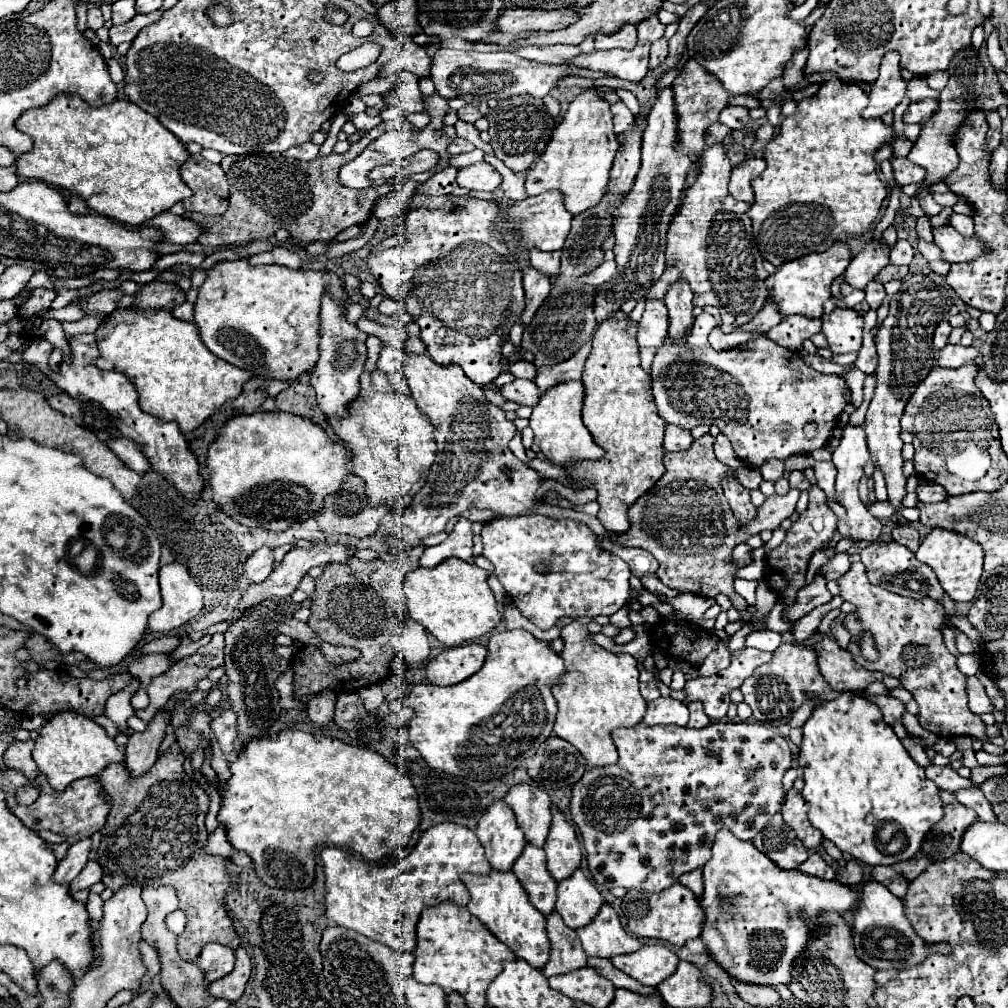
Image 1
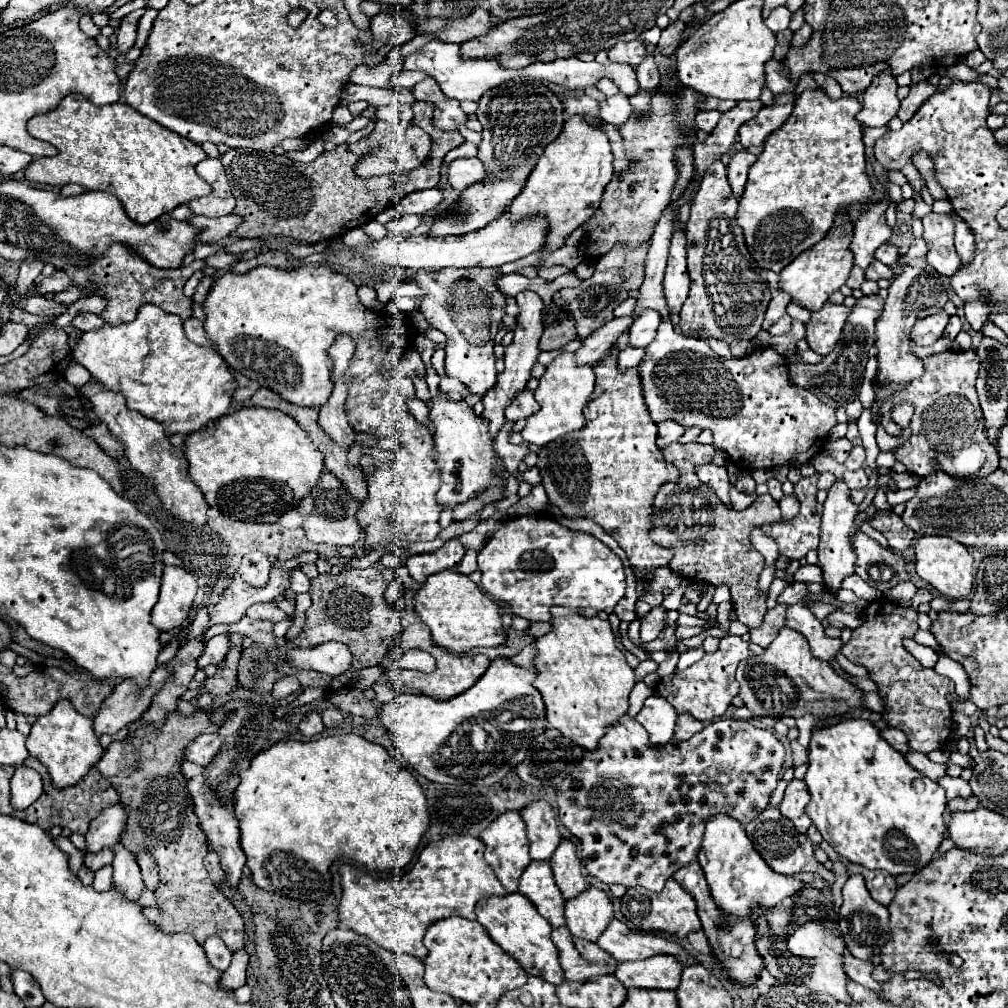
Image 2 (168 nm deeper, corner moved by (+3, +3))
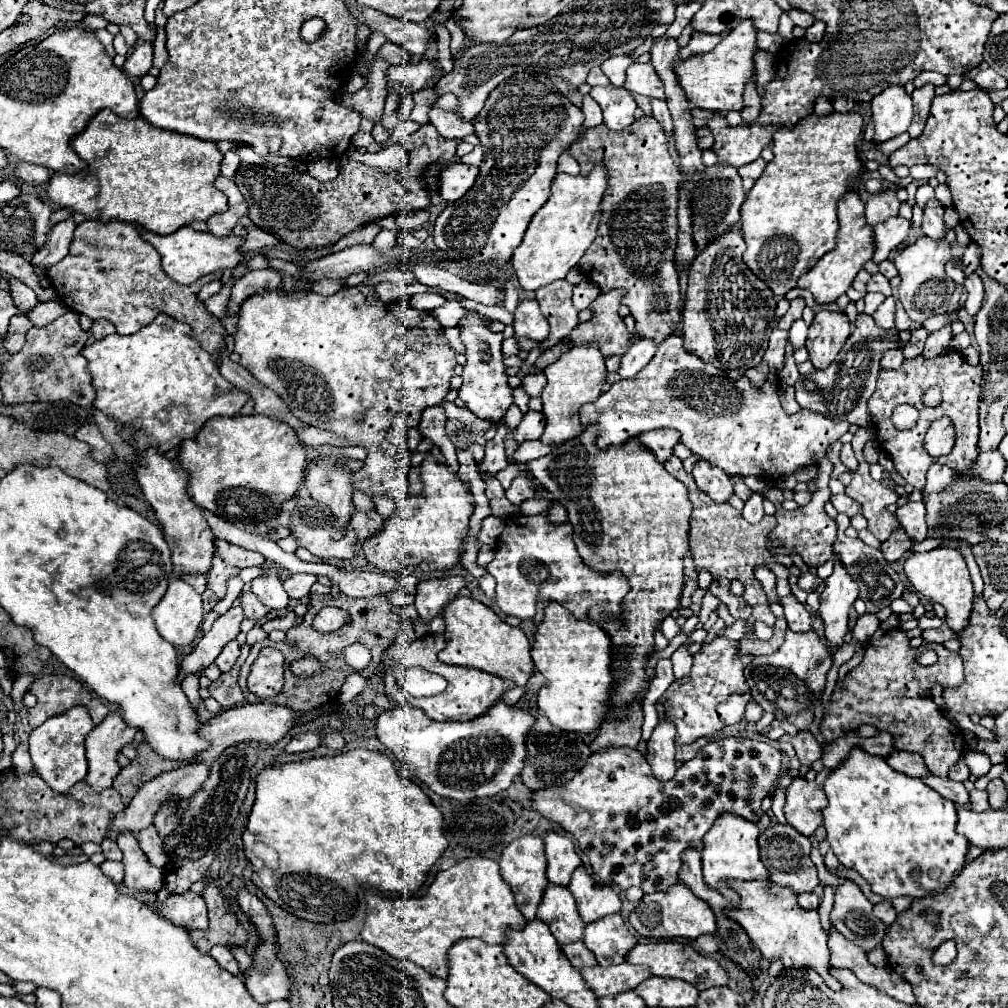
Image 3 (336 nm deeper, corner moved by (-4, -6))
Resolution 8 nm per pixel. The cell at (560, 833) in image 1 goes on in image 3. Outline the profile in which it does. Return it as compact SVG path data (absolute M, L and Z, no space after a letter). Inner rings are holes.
M577 868L573 872L573 880L569 884L571 894L575 896L577 908L585 924L597 922L607 914L615 914L621 910L621 898L615 888L595 882L585 868Z

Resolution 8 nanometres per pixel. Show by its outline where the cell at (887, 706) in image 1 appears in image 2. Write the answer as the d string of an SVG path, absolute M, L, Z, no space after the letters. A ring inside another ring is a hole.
M788 627L780 629L778 637L766 647L764 655L760 655L760 657L748 657L748 659L744 659L738 665L738 669L736 669L736 681L740 683L740 697L742 697L744 705L754 715L772 717L772 713L780 713L780 717L784 717L784 715L794 717L796 723L798 723L798 729L800 729L798 741L804 747L808 745L812 727L818 721L824 721L824 719L834 717L834 715L846 715L852 709L866 709L864 707L864 691L858 689L856 685L848 683L846 679L842 679L828 663L814 659L812 653L810 653L808 641L800 633L796 633L794 629L788 629Z

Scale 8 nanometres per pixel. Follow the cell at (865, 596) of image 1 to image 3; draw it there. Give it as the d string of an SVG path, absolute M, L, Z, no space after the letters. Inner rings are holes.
M889 630L879 640L869 640L863 662L847 674L843 684L837 684L833 690L821 722L821 734L827 742L831 742L841 736L841 732L859 728L861 724L871 724L877 730L889 732L897 750L923 754L929 772L945 778L947 770L961 758L965 750L965 734L943 716L941 708L937 708L933 700L923 700L921 694L931 690L935 682L939 682L943 688L959 686L963 682L963 664L957 652L953 652L951 664L951 652L945 650L937 654L937 664L923 668L915 662L915 652L917 650L911 650L909 638L903 630Z

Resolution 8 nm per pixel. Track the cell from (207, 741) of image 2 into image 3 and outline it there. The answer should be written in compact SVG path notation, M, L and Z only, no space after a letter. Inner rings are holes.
M197 762L197 764L191 764L191 766L183 766L183 768L177 768L177 770L171 770L171 772L163 772L161 776L145 782L141 786L141 790L135 794L135 798L131 800L131 804L119 812L113 822L111 822L111 830L109 830L109 838L111 840L117 840L119 832L121 830L133 830L135 834L143 828L147 828L149 824L153 824L153 818L157 814L157 810L161 808L161 804L171 798L171 796L179 796L179 798L189 798L195 790L199 790L203 786L203 782L207 780L209 776L209 766L205 766L203 762Z

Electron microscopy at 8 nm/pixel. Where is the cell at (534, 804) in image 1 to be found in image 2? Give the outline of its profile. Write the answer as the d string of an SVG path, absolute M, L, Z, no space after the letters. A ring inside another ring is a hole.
M534 801L520 809L520 817L526 823L526 835L530 841L530 857L548 861L562 839L556 825L556 815L548 801Z

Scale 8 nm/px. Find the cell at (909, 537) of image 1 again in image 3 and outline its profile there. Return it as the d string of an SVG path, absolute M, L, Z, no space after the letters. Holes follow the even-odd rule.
M895 530L893 536L881 544L879 550L883 552L887 562L897 562L911 550L911 546L913 546L913 542L907 538L905 530Z

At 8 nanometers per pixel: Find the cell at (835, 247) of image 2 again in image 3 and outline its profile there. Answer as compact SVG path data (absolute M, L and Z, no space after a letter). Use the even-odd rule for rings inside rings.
M849 186L849 190L845 192L845 196L841 198L841 202L837 202L839 206L839 234L837 234L837 246L825 254L815 266L813 270L809 270L807 274L801 276L801 280L797 282L799 288L809 290L817 304L829 304L835 302L841 294L847 292L847 288L851 286L853 278L857 276L857 272L863 268L863 264L873 256L873 228L867 226L865 222L865 202L859 198L859 192L855 186Z

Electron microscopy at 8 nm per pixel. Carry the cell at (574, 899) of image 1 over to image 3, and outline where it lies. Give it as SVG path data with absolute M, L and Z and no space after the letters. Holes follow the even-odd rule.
M609 914L585 926L585 946L595 954L599 966L625 962L629 950L637 944L619 914Z

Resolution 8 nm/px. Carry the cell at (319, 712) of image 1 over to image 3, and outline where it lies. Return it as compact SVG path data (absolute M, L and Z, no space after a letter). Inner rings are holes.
M301 732L297 736L291 738L291 742L285 746L285 752L293 754L293 752L309 752L309 750L315 750L319 746L319 736L313 734L313 732Z

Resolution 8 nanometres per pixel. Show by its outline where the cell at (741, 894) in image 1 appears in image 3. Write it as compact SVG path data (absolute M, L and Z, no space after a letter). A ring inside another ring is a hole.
M721 814L703 836L703 878L713 890L721 892L731 902L737 902L739 896L725 884L725 880L769 880L769 874L759 856L759 834L761 830L757 824L741 818L739 814Z

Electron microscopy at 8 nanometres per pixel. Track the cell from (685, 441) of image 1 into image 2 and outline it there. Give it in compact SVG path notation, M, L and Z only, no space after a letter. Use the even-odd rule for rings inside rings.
M676 421L658 423L658 447L660 449L674 443L674 441L678 441L682 435L684 435L684 429Z

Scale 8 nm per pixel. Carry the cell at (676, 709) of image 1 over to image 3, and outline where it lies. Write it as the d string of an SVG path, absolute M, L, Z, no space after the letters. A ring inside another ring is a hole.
M661 722L657 724L657 728L653 730L647 748L647 762L653 770L653 776L661 782L667 782L669 778L673 778L677 766L675 766L675 726L671 722Z

